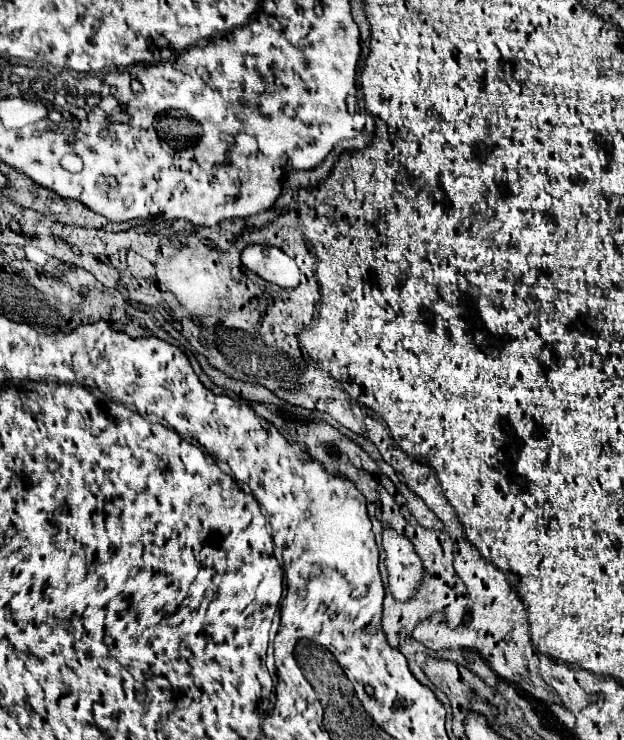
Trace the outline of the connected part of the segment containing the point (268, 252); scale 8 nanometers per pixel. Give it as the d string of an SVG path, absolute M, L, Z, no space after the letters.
M248 246L242 252L242 264L266 282L282 288L296 288L300 284L300 270L296 262L272 246Z

